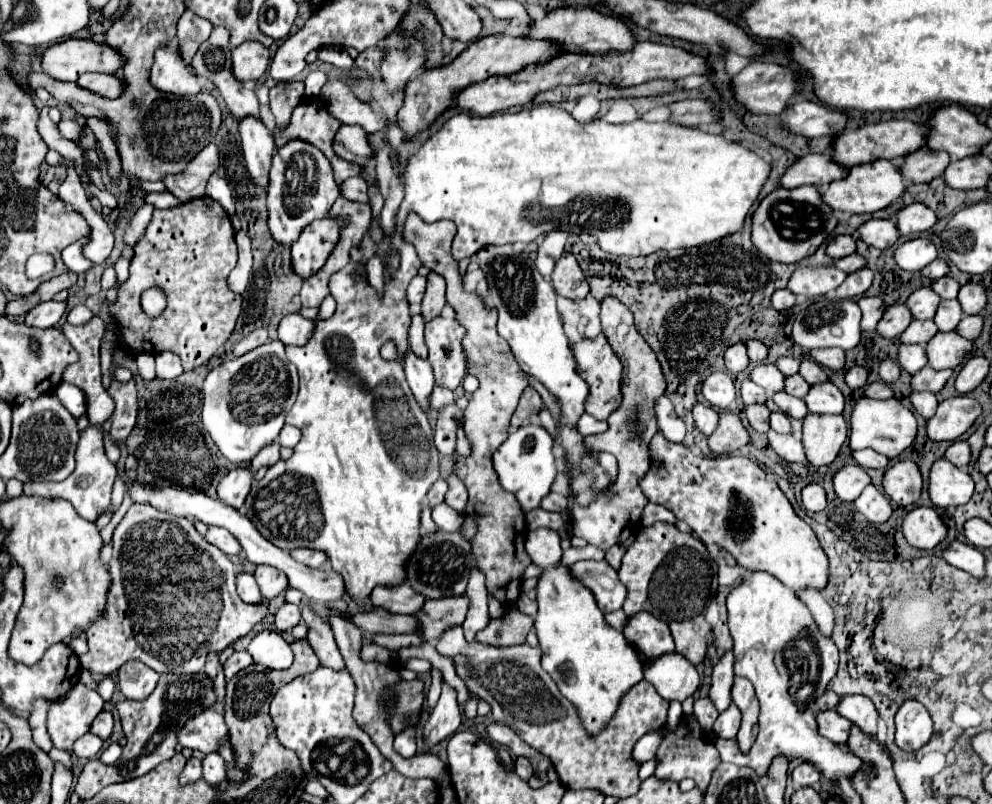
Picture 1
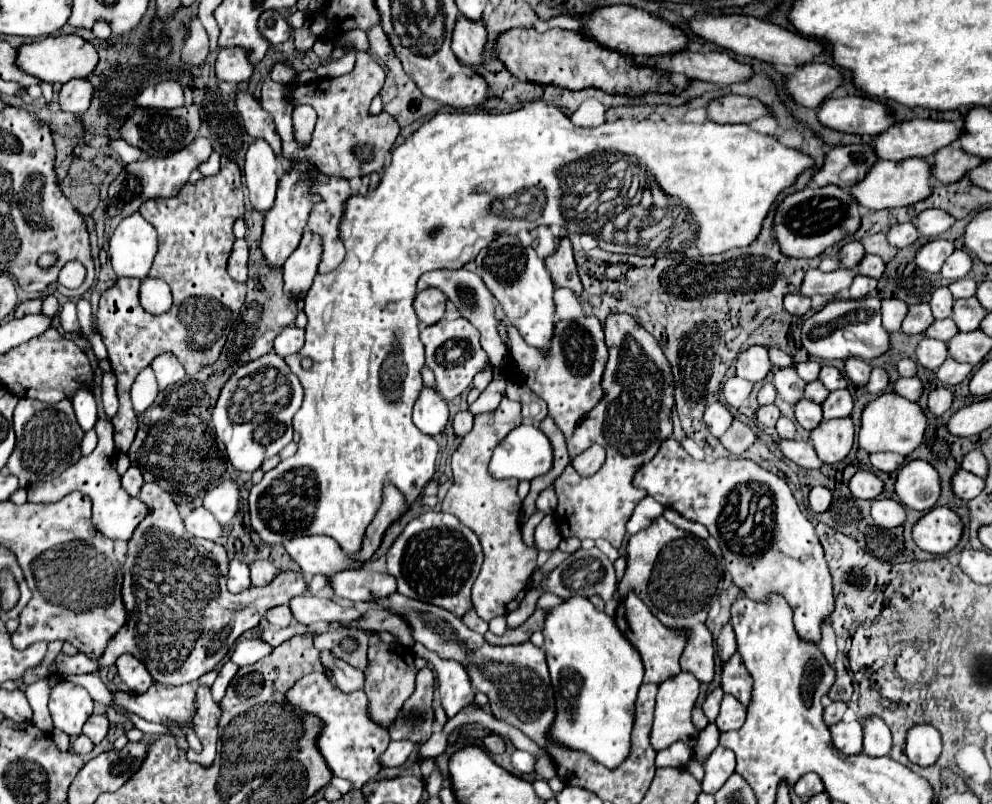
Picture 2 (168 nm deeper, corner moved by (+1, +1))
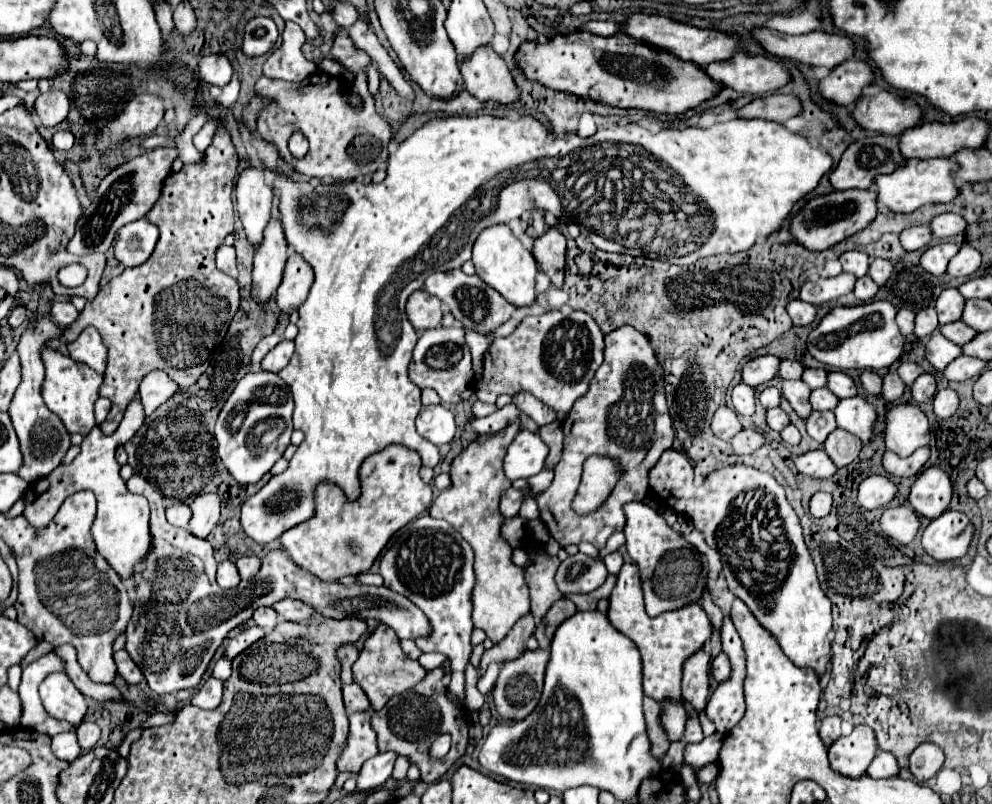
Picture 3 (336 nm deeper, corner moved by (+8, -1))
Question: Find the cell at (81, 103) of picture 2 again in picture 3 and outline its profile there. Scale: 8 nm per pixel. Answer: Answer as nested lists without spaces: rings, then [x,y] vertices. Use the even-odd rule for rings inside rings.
[[[52,88],[46,94],[40,94],[34,102],[34,114],[40,120],[40,126],[44,128],[52,128],[56,124],[60,124],[70,110],[70,102],[66,98],[64,92]]]

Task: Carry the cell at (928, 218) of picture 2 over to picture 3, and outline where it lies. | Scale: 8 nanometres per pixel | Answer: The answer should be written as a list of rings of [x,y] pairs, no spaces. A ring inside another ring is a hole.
[[[940,214],[930,222],[932,234],[936,238],[950,238],[956,234],[962,234],[966,230],[968,222],[960,214]]]

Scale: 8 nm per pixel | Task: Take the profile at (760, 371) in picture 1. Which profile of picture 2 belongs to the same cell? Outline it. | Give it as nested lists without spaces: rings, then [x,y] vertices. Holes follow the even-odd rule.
[[[779,368],[779,370],[773,370],[773,386],[777,390],[777,394],[789,402],[791,406],[795,404],[795,400],[801,400],[803,398],[803,380],[799,384],[799,376],[793,368]]]

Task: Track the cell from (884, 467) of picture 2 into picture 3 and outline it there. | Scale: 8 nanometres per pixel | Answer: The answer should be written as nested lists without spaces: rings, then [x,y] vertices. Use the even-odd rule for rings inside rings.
[[[924,446],[920,450],[916,450],[912,456],[902,458],[894,452],[886,452],[884,454],[884,468],[898,478],[908,478],[908,476],[916,476],[924,470],[924,464],[930,460],[930,448]]]

